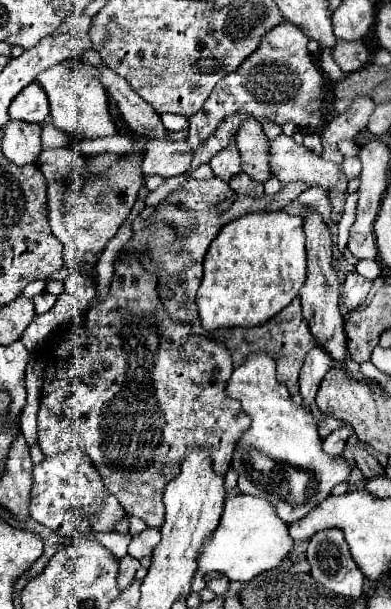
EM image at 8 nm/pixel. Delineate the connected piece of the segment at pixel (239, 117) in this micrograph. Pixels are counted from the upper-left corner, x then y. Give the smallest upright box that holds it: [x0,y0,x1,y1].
[188,21,322,171]

